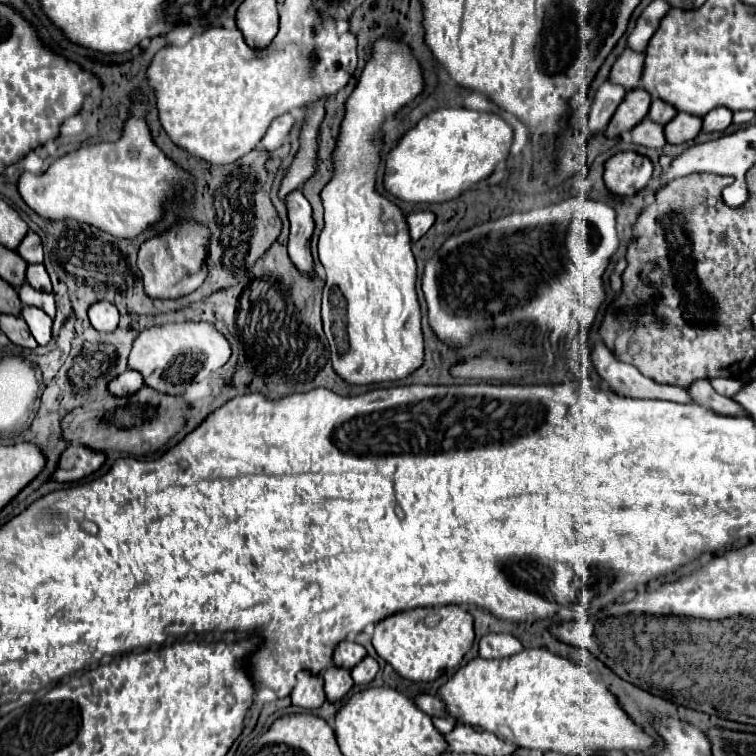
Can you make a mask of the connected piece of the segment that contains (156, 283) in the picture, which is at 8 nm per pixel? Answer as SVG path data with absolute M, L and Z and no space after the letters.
M182 222L172 230L146 240L138 252L138 270L142 274L144 290L150 298L176 300L194 292L208 272L200 272L208 248L208 228L196 222Z

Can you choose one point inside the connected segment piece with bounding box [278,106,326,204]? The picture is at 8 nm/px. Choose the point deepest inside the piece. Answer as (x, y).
(305, 163)

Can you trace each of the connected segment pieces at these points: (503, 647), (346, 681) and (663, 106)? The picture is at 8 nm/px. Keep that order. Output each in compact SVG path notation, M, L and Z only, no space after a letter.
M486 634L480 640L482 658L506 658L522 650L522 644L512 634Z
M330 666L324 674L324 690L326 690L326 698L330 702L336 702L340 698L344 698L348 694L348 690L352 688L352 678L350 678L350 670L348 668L338 668L338 666Z
M652 100L650 112L648 112L648 118L650 118L652 122L658 122L658 124L666 126L674 116L676 116L676 110L674 110L670 104L666 104L666 102L662 102L662 100Z

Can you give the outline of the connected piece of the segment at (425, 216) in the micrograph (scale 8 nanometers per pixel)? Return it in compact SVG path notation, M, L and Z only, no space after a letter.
M414 212L406 218L408 224L408 232L410 232L410 240L416 242L420 236L424 236L424 232L430 230L430 226L434 224L434 214L432 212Z

